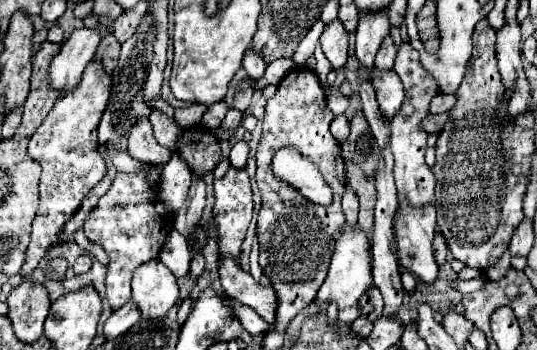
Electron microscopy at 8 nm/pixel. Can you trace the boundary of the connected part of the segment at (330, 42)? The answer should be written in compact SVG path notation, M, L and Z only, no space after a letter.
M335 19L333 23L329 23L321 35L321 47L325 57L329 59L331 67L343 67L347 61L347 31L345 27L339 23L339 19Z

